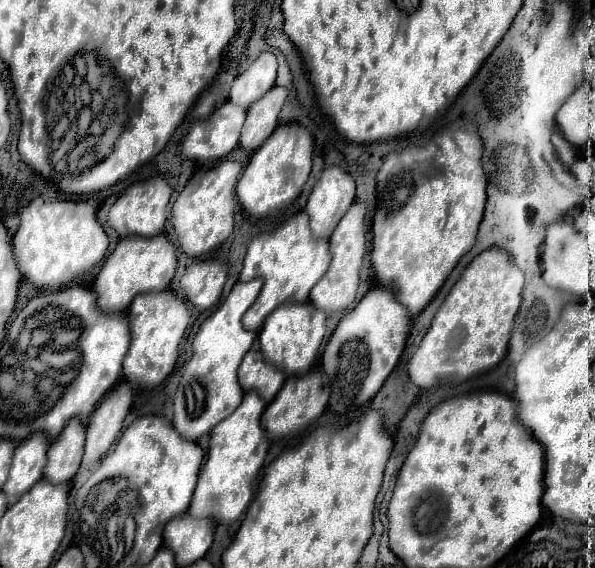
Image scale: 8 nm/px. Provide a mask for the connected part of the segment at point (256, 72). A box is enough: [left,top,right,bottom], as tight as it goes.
[229,52,277,108]

